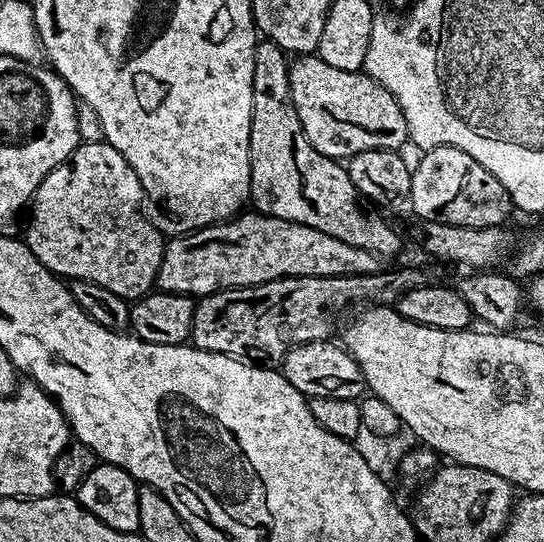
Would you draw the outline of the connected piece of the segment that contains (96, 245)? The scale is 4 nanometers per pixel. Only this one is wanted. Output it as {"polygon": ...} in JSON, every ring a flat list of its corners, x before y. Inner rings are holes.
{"polygon":[[101,141,99,143,81,142,76,151,69,157,67,163,58,165,51,173,46,176,38,185,35,195,32,196,30,204,30,212,32,216,28,219,28,235,26,234,26,242,28,247,34,253,34,257,38,257,38,261,42,261,42,265,46,265,46,269,50,269,53,275,63,277,65,280,71,281,81,279,82,281,90,281,94,285,102,285,102,289,110,289,110,293,118,293,118,297,135,301,148,294,153,290,156,282,156,274,162,265,162,257,164,256,165,236,156,230,151,218,147,214,140,212,140,203,145,202,144,191,140,188,138,177,134,173,134,169,130,169,130,165,126,161,126,157,122,157,122,153,118,153,118,149,114,149,108,142]]}

